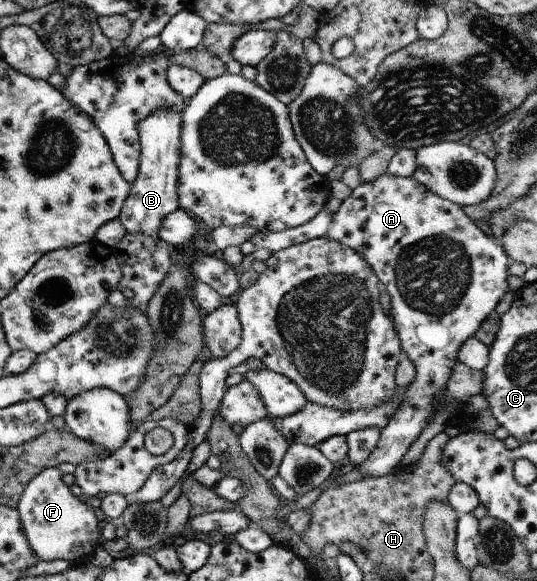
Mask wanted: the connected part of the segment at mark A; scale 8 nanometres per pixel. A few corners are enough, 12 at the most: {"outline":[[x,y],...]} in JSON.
{"outline":[[412,176],[363,182],[327,239],[385,285],[415,365],[365,478],[399,468],[511,260]]}

